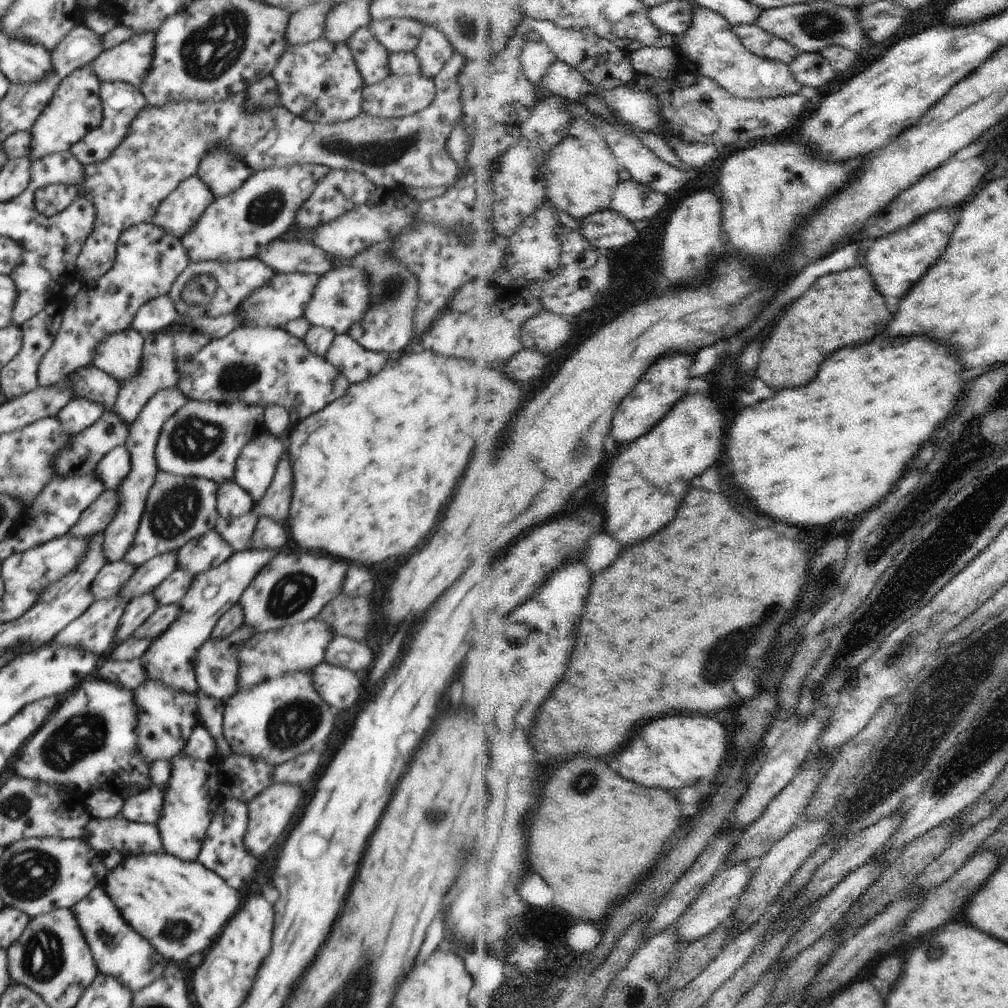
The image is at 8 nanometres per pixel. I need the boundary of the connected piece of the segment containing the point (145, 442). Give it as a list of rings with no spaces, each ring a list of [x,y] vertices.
[[[176,386],[172,388],[164,388],[159,390],[144,404],[138,418],[129,426],[125,439],[128,454],[130,454],[130,472],[120,482],[120,486],[116,488],[118,496],[120,496],[120,504],[114,512],[114,516],[110,524],[106,525],[104,532],[104,556],[108,562],[122,561],[124,554],[128,552],[136,532],[138,532],[138,524],[142,518],[145,509],[146,499],[150,488],[155,481],[155,476],[158,474],[157,460],[155,458],[155,446],[160,436],[161,428],[165,420],[172,416],[179,408],[186,404],[188,396],[184,396],[184,392],[180,392]]]

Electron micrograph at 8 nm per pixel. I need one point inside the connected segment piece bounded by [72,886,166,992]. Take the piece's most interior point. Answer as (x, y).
(120, 951)

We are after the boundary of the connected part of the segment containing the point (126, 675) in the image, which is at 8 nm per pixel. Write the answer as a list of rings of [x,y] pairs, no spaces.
[[[102,658],[100,662],[102,662],[102,666],[98,666],[100,676],[110,680],[110,682],[118,682],[126,688],[136,688],[138,684],[144,684],[148,678],[146,668],[144,668],[140,658],[134,658],[128,662]]]

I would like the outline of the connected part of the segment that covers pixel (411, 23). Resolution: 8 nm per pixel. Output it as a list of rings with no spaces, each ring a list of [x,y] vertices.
[[[388,18],[372,21],[372,32],[388,53],[412,53],[422,38],[424,24],[410,18]]]

